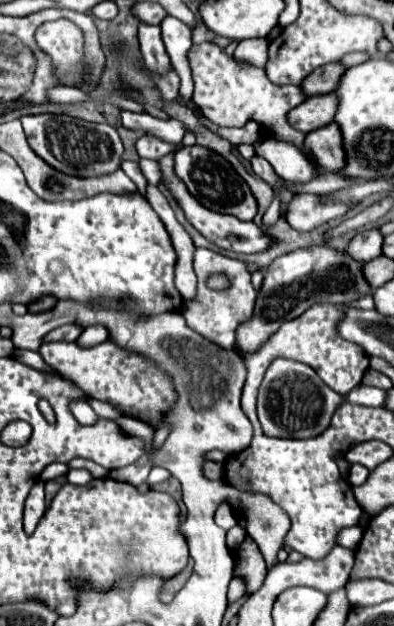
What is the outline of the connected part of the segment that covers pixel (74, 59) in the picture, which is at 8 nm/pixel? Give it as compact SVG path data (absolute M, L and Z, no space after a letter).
M57 19L37 29L37 43L53 59L57 77L75 87L83 77L83 33L67 19Z

